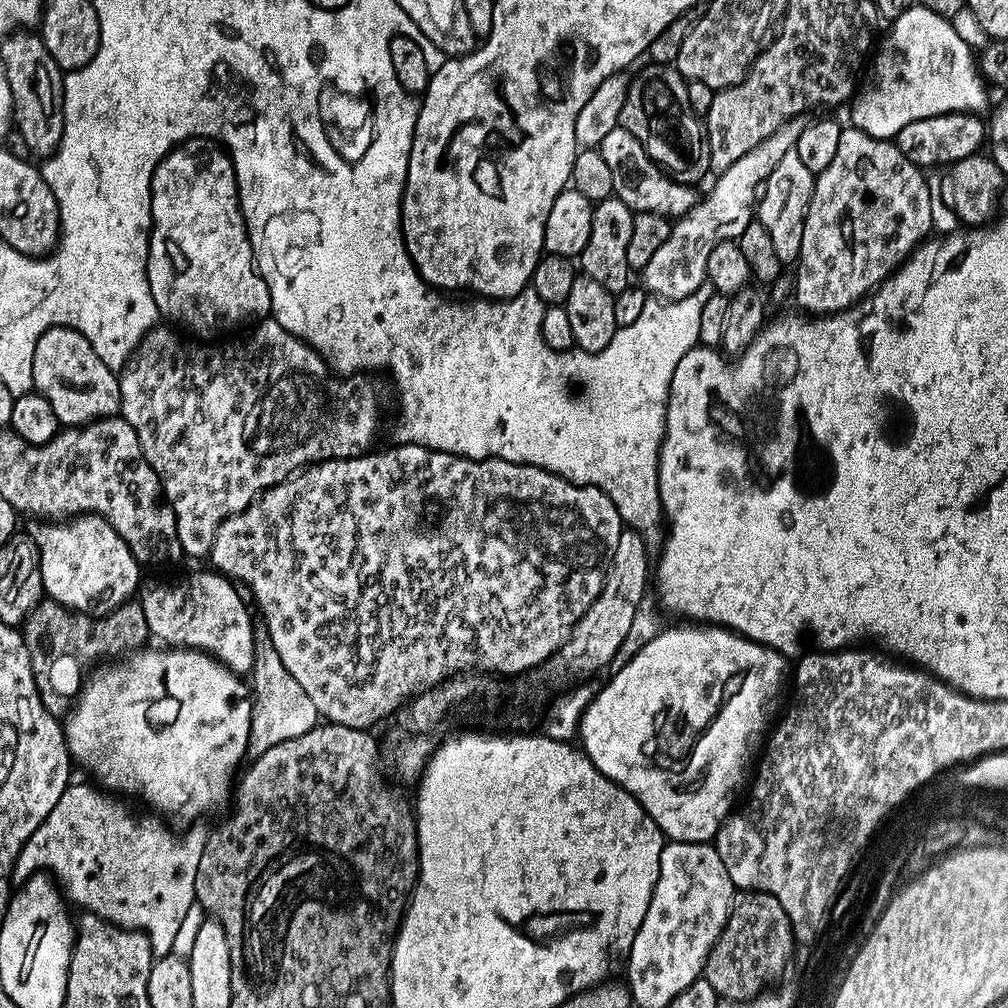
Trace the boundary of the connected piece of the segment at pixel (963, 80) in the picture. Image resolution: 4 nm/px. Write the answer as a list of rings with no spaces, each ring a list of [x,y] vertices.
[[[919,2],[913,3],[896,19],[891,21],[888,37],[879,41],[872,60],[872,73],[868,81],[859,85],[858,91],[850,101],[852,107],[851,127],[870,134],[870,138],[892,140],[902,130],[902,126],[910,126],[918,118],[934,118],[947,112],[971,112],[984,114],[989,111],[986,81],[980,75],[974,49],[958,38],[951,19],[942,14],[934,14]]]

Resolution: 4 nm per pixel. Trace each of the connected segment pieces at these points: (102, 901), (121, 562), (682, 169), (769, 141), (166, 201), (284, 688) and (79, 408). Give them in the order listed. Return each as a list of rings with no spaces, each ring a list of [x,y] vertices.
[[[69,783],[46,820],[23,844],[12,869],[12,880],[21,884],[37,872],[48,871],[73,905],[76,903],[82,906],[81,909],[95,912],[103,920],[120,928],[146,933],[153,957],[171,955],[177,931],[191,904],[195,902],[195,875],[209,829],[204,823],[196,822],[187,827],[190,829],[184,834],[176,834],[159,815],[138,816],[120,802],[119,797],[102,791],[91,783],[76,783]]]
[[[85,514],[63,522],[33,524],[36,525],[30,529],[30,535],[40,551],[40,573],[47,599],[74,612],[99,618],[121,608],[137,595],[142,565],[110,522],[100,516]]]
[[[649,63],[647,67],[636,77],[631,77],[620,111],[619,127],[636,135],[644,144],[649,158],[672,179],[699,185],[699,180],[710,172],[710,146],[701,117],[690,106],[688,81],[672,64]]]
[[[797,118],[774,130],[774,134],[766,138],[766,142],[754,146],[750,154],[742,154],[742,158],[738,158],[738,162],[734,162],[730,170],[719,173],[708,196],[701,195],[696,205],[673,223],[670,238],[662,242],[661,248],[650,257],[650,262],[646,262],[642,269],[643,287],[653,297],[661,300],[681,300],[694,294],[705,284],[710,254],[722,242],[739,241],[742,230],[750,226],[758,208],[755,198],[758,183],[768,179],[774,166],[778,166],[778,161],[782,159],[782,154],[795,149],[798,134],[802,134],[804,126],[805,121]]]
[[[195,136],[189,140],[183,140],[177,148],[171,148],[158,162],[158,166],[152,175],[152,234],[148,237],[148,281],[150,282],[150,294],[154,294],[154,302],[158,306],[161,317],[173,325],[185,324],[191,335],[196,338],[220,338],[223,332],[232,332],[243,324],[255,325],[265,319],[272,311],[270,302],[270,290],[266,282],[260,276],[256,268],[256,262],[252,258],[252,247],[248,231],[242,218],[240,199],[238,198],[238,186],[236,185],[236,171],[232,165],[232,157],[217,141],[209,140],[207,136]]]
[[[258,622],[254,628],[254,662],[250,673],[250,690],[252,693],[251,728],[248,739],[247,755],[256,759],[270,746],[308,733],[319,723],[317,707],[307,697],[306,690],[294,680],[294,676],[282,665],[278,650],[270,639],[269,630],[264,623]]]
[[[54,326],[50,330],[46,330],[42,334],[42,338],[38,338],[38,342],[34,346],[34,366],[32,367],[32,387],[50,402],[50,406],[54,406],[54,414],[58,414],[61,425],[64,426],[83,426],[93,424],[95,420],[101,420],[107,416],[115,416],[120,410],[120,378],[113,369],[106,366],[106,362],[102,362],[102,358],[98,358],[98,354],[94,354],[94,346],[90,346],[90,342],[78,330],[73,328],[63,328],[62,326]]]

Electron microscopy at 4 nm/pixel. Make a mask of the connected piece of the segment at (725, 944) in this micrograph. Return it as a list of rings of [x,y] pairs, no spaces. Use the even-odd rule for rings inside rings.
[[[737,891],[726,926],[704,963],[702,979],[725,1000],[755,1000],[775,976],[783,974],[796,947],[792,923],[778,898],[765,892]]]

